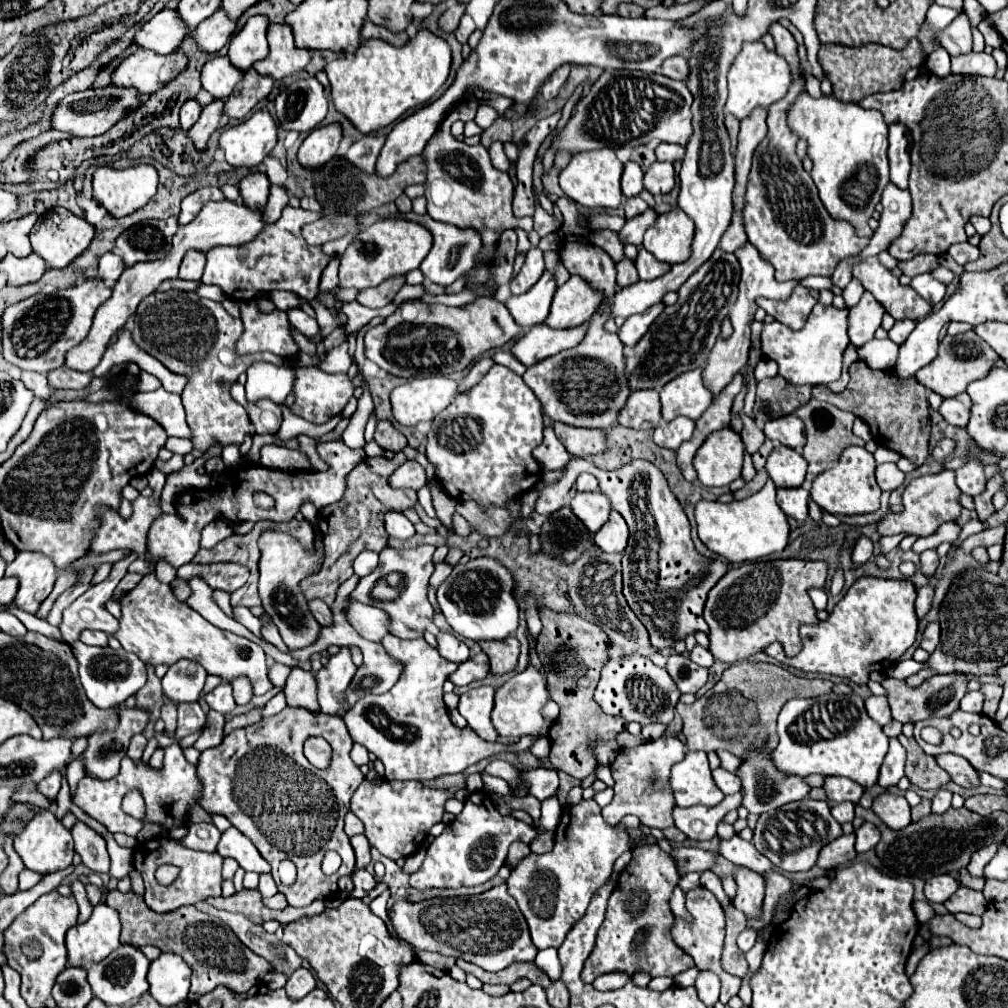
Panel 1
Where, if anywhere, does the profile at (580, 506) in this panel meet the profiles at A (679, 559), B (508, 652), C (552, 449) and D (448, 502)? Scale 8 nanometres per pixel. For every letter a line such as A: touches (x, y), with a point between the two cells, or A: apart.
A: touches (607, 497)
B: apart
C: apart
D: apart

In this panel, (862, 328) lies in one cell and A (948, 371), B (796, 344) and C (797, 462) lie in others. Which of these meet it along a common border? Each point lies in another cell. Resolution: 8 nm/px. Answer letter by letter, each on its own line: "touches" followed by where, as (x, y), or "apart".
A: apart
B: touches (848, 326)
C: apart

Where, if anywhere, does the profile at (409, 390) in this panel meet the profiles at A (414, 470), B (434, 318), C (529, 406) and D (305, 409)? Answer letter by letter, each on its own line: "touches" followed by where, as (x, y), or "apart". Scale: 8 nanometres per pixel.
A: apart
B: touches (430, 375)
C: touches (447, 406)
D: apart

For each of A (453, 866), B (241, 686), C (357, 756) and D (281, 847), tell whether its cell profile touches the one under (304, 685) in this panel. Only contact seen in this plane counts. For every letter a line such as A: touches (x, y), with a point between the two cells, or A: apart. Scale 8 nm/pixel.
A: apart
B: apart
C: apart
D: touches (303, 706)

